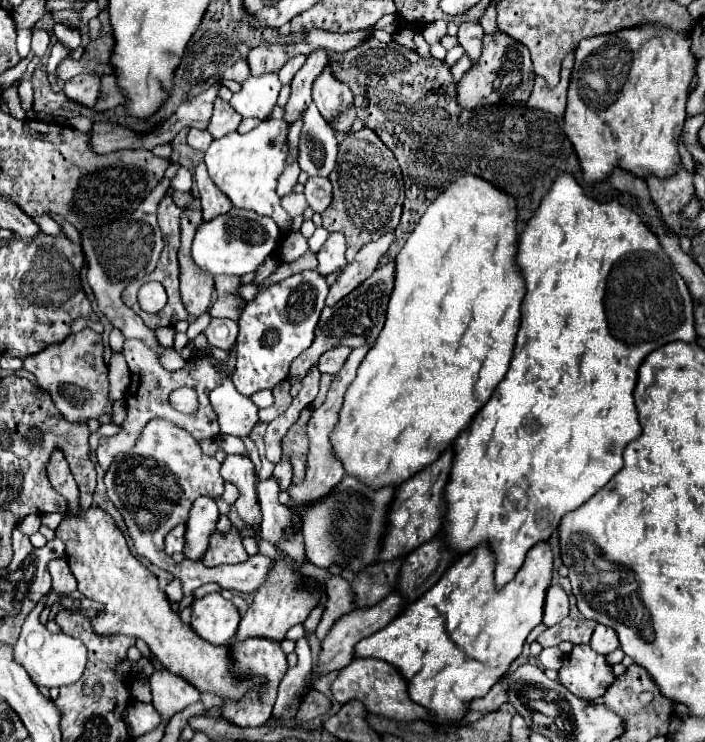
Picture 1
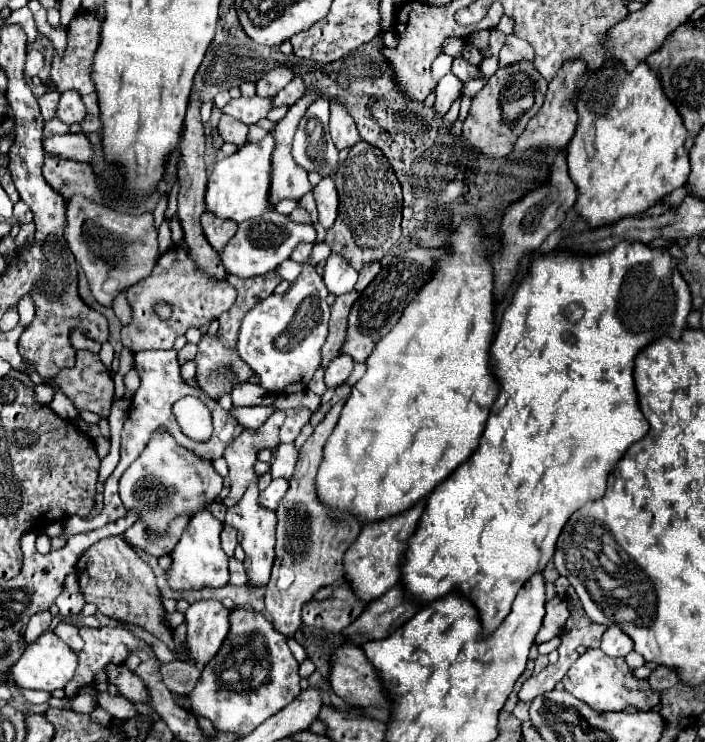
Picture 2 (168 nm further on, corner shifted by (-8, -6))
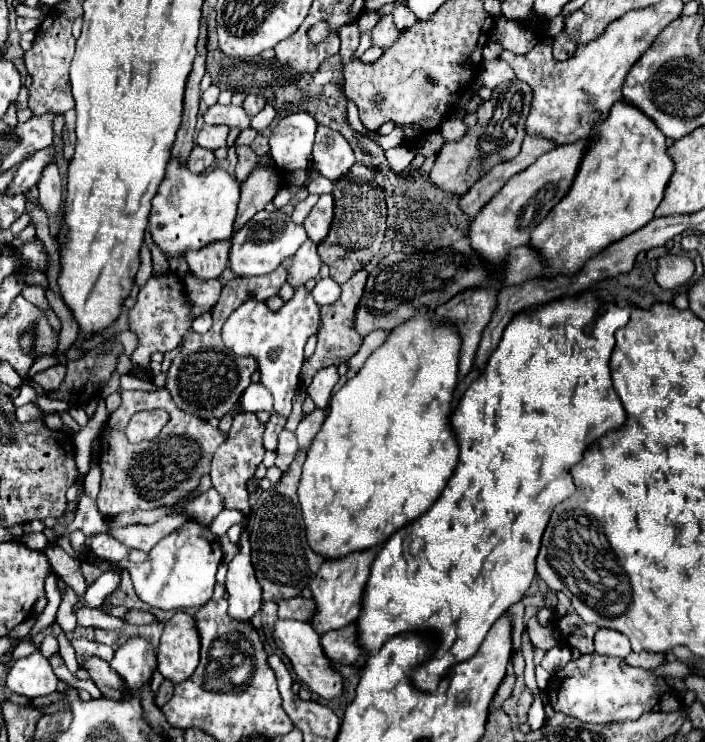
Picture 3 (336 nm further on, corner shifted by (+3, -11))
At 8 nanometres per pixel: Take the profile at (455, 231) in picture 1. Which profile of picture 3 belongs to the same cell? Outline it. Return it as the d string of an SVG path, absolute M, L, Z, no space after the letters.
M420 312L420 316L396 326L358 374L332 396L330 414L308 448L298 484L306 536L314 552L324 558L340 558L354 550L372 548L436 502L460 456L450 424L450 404L458 386L458 358L460 336L456 336L456 328L440 324L432 312Z

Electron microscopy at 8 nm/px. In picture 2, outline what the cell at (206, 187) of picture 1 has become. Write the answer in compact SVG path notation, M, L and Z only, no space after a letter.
M207 213L201 215L201 227L209 245L219 253L225 249L225 245L237 231L237 223L231 223L225 219L213 219L213 215L207 215Z

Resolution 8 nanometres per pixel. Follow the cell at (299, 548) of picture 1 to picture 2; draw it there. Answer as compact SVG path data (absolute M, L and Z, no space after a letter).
M345 401L333 405L333 409L325 415L325 419L315 427L315 433L303 443L299 449L299 459L295 463L293 477L289 479L289 489L285 497L279 501L277 515L277 533L275 533L275 563L271 581L267 583L265 607L273 617L273 625L285 637L293 637L297 627L301 625L301 607L311 601L313 595L327 585L335 585L343 579L343 553L355 541L361 531L361 523L357 519L333 521L327 515L327 507L323 507L315 495L315 471L323 459L323 445L343 409Z

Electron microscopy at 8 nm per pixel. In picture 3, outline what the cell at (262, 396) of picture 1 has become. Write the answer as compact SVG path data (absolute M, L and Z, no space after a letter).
M316 408L314 412L302 416L300 424L298 424L298 430L296 430L296 436L298 436L298 448L306 448L310 444L310 440L318 434L318 430L322 428L322 422L324 422L324 410Z

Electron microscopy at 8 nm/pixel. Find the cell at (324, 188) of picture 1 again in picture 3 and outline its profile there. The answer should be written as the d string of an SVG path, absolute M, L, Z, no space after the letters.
M322 194L316 202L316 206L312 208L312 212L308 214L308 218L304 220L304 228L308 232L308 238L312 242L320 242L326 238L328 230L330 230L330 222L334 216L334 202L332 202L332 194Z

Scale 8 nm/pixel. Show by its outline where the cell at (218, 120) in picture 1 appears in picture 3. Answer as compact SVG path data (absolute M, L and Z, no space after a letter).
M204 126L196 138L196 144L210 148L210 150L216 150L220 146L226 146L228 132L230 132L228 126Z

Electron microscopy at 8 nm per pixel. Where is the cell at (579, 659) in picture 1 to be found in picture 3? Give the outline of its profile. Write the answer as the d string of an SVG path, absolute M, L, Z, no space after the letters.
M582 654L578 660L570 660L550 678L546 690L552 706L564 714L570 714L582 722L610 724L622 720L638 720L658 704L658 696L668 690L668 684L644 668L632 668L620 658Z

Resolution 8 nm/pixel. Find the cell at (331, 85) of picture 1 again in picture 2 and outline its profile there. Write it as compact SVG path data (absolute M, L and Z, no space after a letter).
M335 99L331 101L331 139L333 139L333 143L339 151L341 149L351 149L355 143L361 141L359 131L353 123L353 117Z

